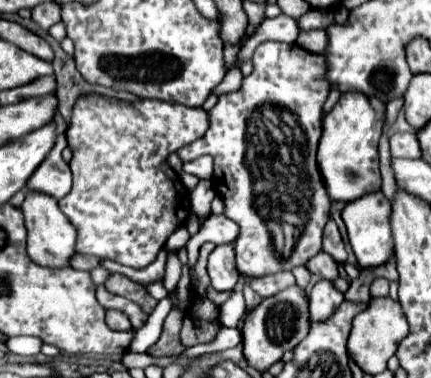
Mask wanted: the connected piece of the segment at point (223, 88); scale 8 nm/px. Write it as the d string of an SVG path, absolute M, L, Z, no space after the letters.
M232 69L226 73L226 77L222 79L222 83L214 89L214 95L222 95L222 93L228 93L228 91L234 91L238 89L242 83L242 73L240 69Z

